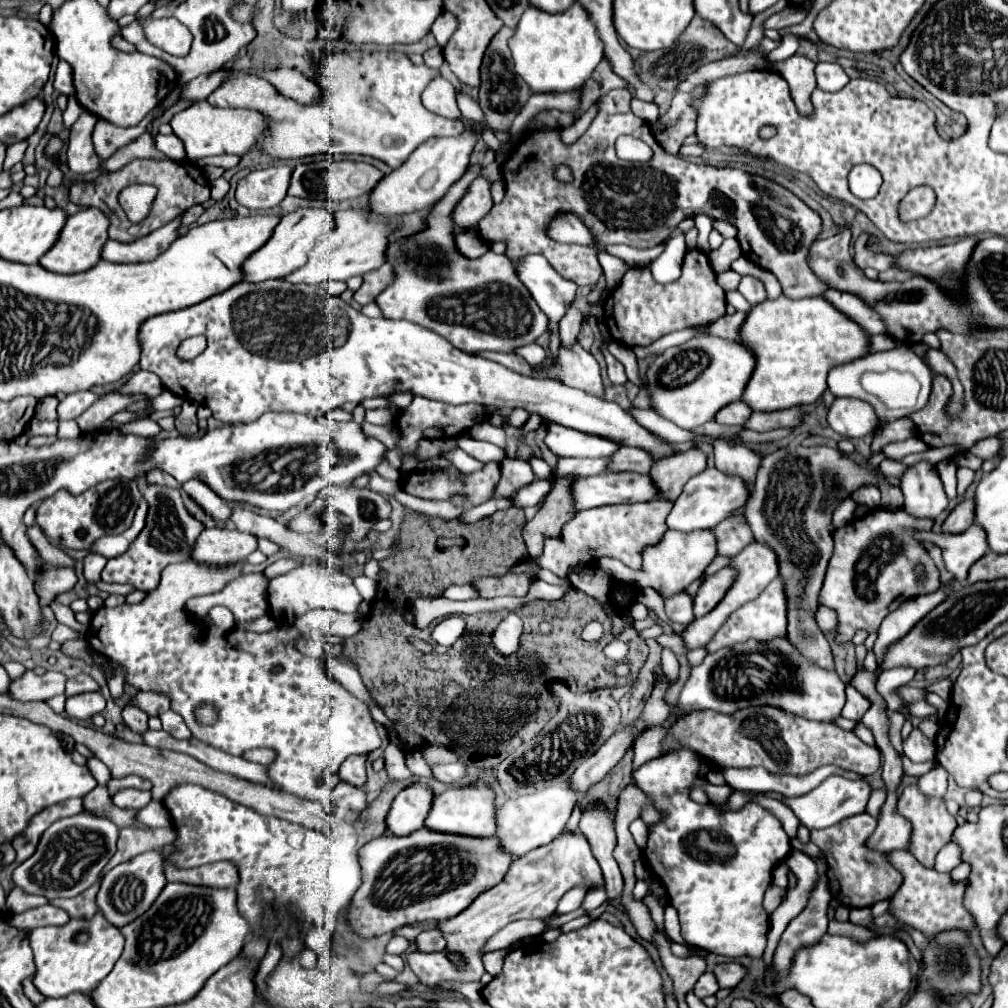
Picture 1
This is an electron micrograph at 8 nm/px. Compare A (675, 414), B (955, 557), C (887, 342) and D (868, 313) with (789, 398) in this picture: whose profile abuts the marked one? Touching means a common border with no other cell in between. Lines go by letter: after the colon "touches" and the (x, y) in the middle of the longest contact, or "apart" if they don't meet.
A: touches (755, 363)
B: apart
C: touches (869, 344)
D: touches (846, 315)

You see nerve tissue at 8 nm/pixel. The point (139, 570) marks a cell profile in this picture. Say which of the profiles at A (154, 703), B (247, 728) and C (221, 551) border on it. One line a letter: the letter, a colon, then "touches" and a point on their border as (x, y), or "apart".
A: apart
B: touches (162, 571)
C: touches (194, 544)

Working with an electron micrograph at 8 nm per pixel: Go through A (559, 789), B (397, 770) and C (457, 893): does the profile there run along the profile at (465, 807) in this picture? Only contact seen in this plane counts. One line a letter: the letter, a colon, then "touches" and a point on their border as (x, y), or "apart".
A: touches (495, 819)
B: apart
C: touches (458, 833)

